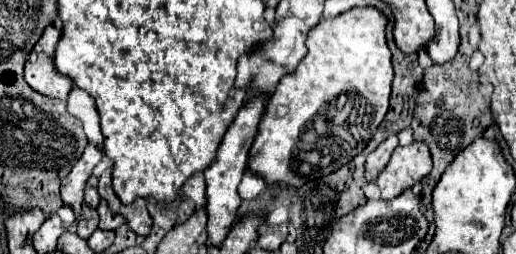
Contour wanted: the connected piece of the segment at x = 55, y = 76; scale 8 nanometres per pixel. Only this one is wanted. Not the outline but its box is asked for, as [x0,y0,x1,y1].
[24,25,74,101]

